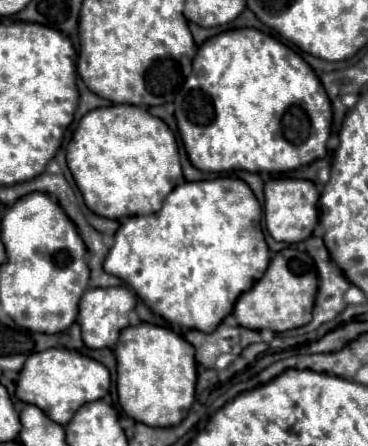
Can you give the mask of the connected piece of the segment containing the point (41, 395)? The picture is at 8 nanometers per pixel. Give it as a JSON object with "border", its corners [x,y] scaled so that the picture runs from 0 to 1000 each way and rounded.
{"border":[[[125,783],[109,791],[87,791],[71,805],[43,863],[43,890],[65,904],[103,908],[141,944],[158,944],[158,953],[179,953],[201,935],[212,913],[277,895],[283,886],[293,886],[293,872],[299,836],[277,814],[217,796],[212,787]]]}

